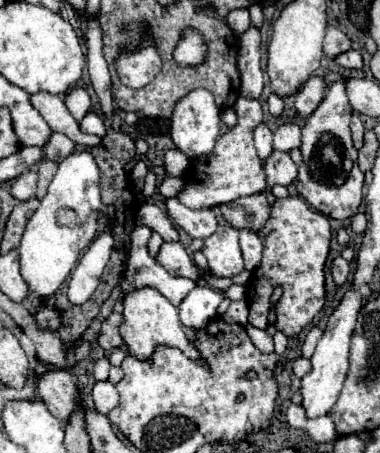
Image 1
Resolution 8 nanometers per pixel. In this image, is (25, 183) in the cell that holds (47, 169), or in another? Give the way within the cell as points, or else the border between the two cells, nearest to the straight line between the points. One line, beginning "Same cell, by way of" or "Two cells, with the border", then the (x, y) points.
Two cells, with the border (35, 197), (37, 192), (37, 185), (39, 182), (39, 174), (37, 173), (36, 168)

